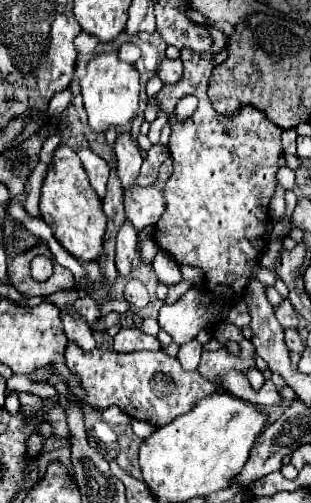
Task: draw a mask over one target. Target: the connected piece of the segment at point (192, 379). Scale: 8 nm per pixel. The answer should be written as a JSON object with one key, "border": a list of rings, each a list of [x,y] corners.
{"border":[[[70,342],[66,348],[66,366],[72,374],[78,374],[86,392],[84,402],[88,406],[102,412],[116,404],[130,418],[146,420],[156,428],[172,422],[180,414],[186,414],[200,398],[218,390],[216,382],[204,378],[198,370],[184,370],[178,358],[168,356],[164,350],[120,354],[108,348],[94,348],[92,352],[82,352]]]}

